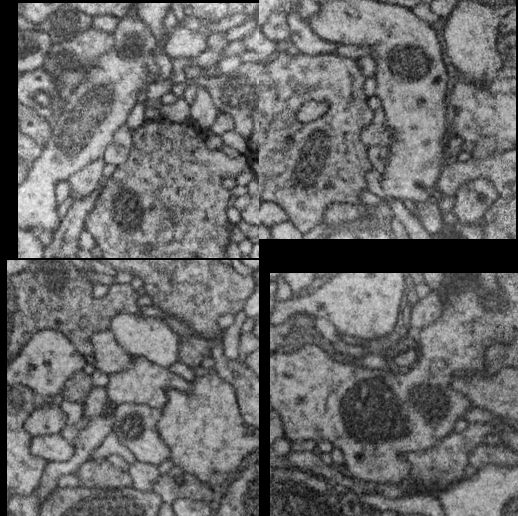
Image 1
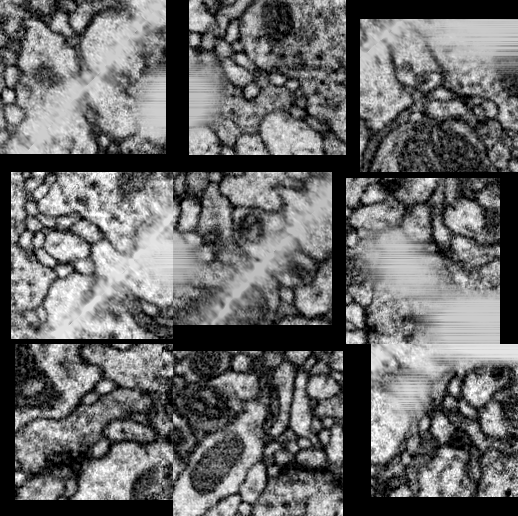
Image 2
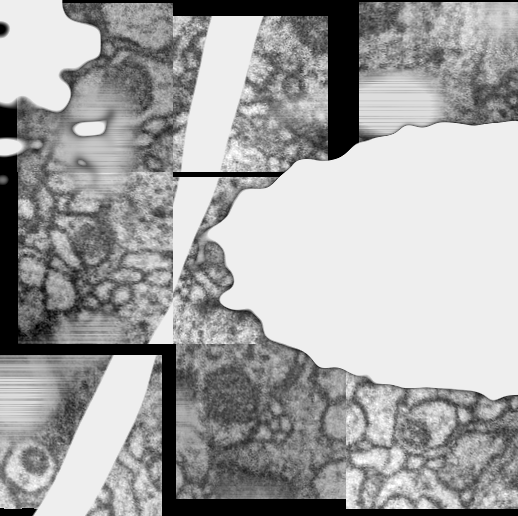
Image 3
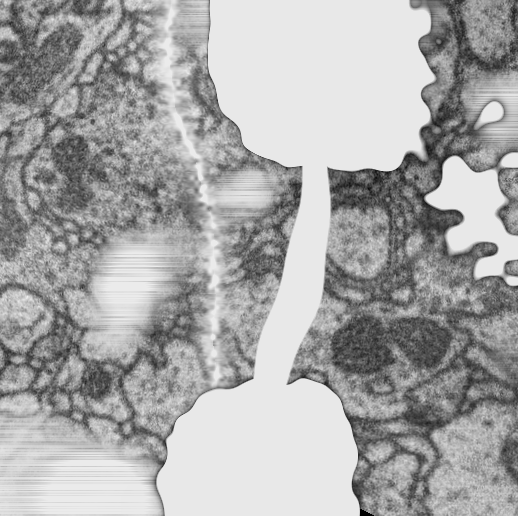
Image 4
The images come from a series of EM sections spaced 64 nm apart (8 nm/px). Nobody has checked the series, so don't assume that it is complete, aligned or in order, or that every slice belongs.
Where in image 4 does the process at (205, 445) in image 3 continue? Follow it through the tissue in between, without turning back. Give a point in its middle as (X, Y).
(27, 136)

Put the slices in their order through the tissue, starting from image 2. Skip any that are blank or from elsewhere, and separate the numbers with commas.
2, 1, 4, 3

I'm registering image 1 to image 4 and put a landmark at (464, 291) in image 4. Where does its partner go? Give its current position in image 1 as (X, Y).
(473, 354)

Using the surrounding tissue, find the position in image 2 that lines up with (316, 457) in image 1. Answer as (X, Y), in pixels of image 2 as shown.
(467, 109)

